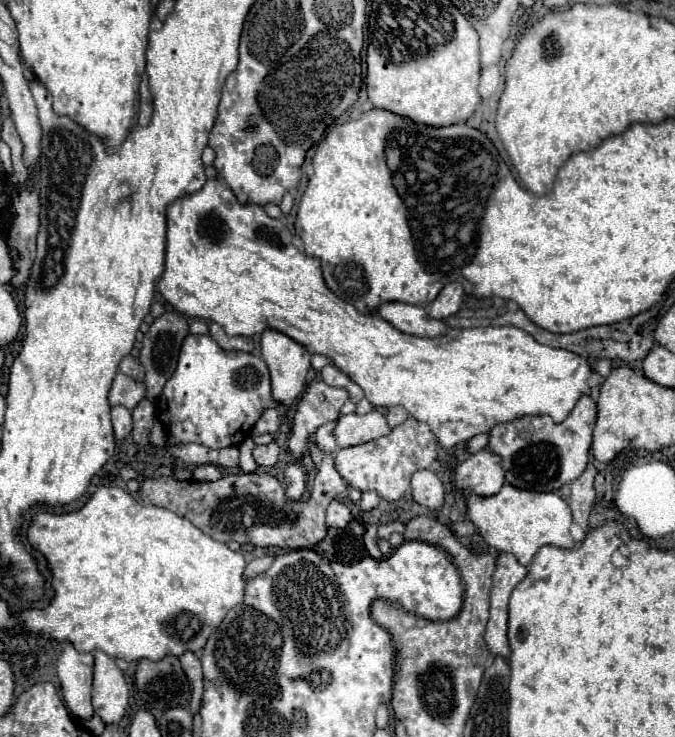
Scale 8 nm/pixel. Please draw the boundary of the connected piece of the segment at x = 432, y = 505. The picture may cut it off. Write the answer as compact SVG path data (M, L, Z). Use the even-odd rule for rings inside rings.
M429 469L417 471L411 477L411 489L413 489L413 499L419 505L425 505L433 511L439 511L443 507L443 485L433 471Z

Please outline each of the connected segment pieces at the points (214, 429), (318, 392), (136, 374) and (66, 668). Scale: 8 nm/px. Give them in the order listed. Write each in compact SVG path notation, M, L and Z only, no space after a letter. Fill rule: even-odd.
M187 335L179 351L177 369L157 399L157 417L165 425L169 443L201 443L213 449L223 449L229 445L241 445L251 435L255 421L269 407L279 407L279 403L271 397L269 369L261 357L243 351L223 351L209 335Z
M315 377L307 385L307 391L297 401L291 434L287 442L289 455L293 459L301 459L309 451L309 447L313 445L315 431L321 425L337 419L339 409L347 399L349 399L347 389L331 387L321 377Z
M127 355L127 357L121 361L119 371L125 373L125 375L129 375L129 377L133 377L135 381L143 381L143 377L145 377L145 369L141 367L139 359L133 357L133 355Z
M67 643L57 663L57 675L61 681L65 705L79 719L89 719L93 715L93 661L93 653L79 653L71 643Z

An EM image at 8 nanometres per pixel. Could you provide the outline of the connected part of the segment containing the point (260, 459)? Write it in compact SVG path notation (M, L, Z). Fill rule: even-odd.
M275 441L269 445L259 445L253 449L253 457L255 457L259 467L273 467L277 463L277 455L279 455L279 445Z

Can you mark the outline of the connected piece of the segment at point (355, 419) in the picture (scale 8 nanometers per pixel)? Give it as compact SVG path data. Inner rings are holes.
M373 409L367 415L341 415L339 423L333 431L339 447L353 447L361 445L373 439L379 439L383 435L389 435L391 427L387 425L385 413Z

